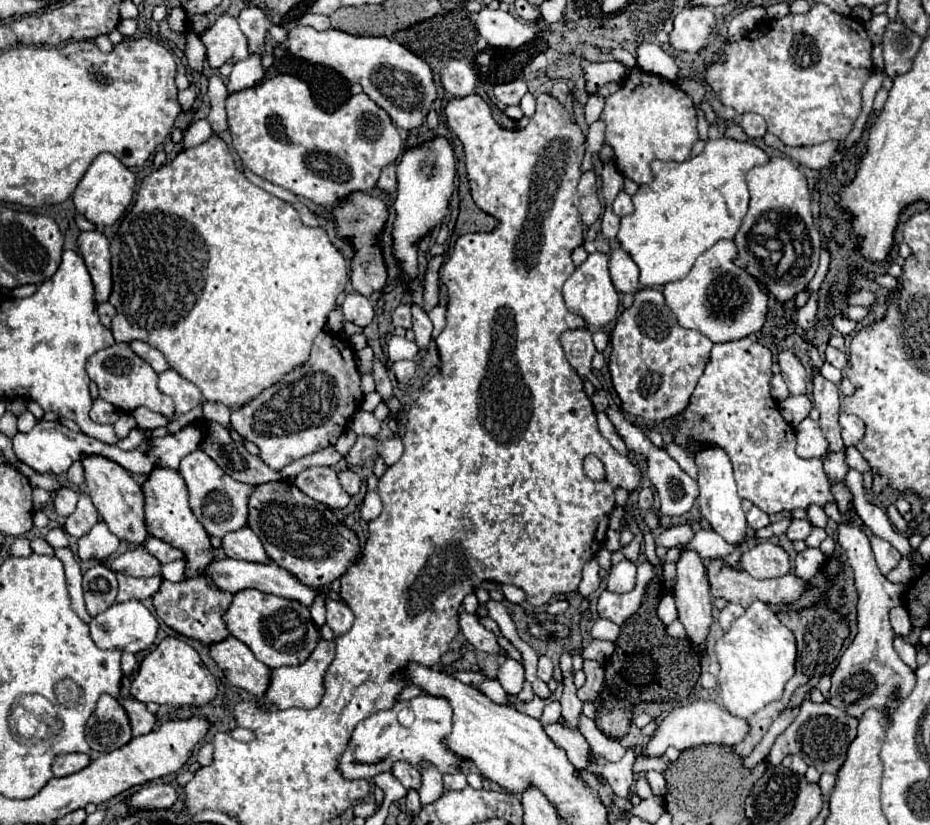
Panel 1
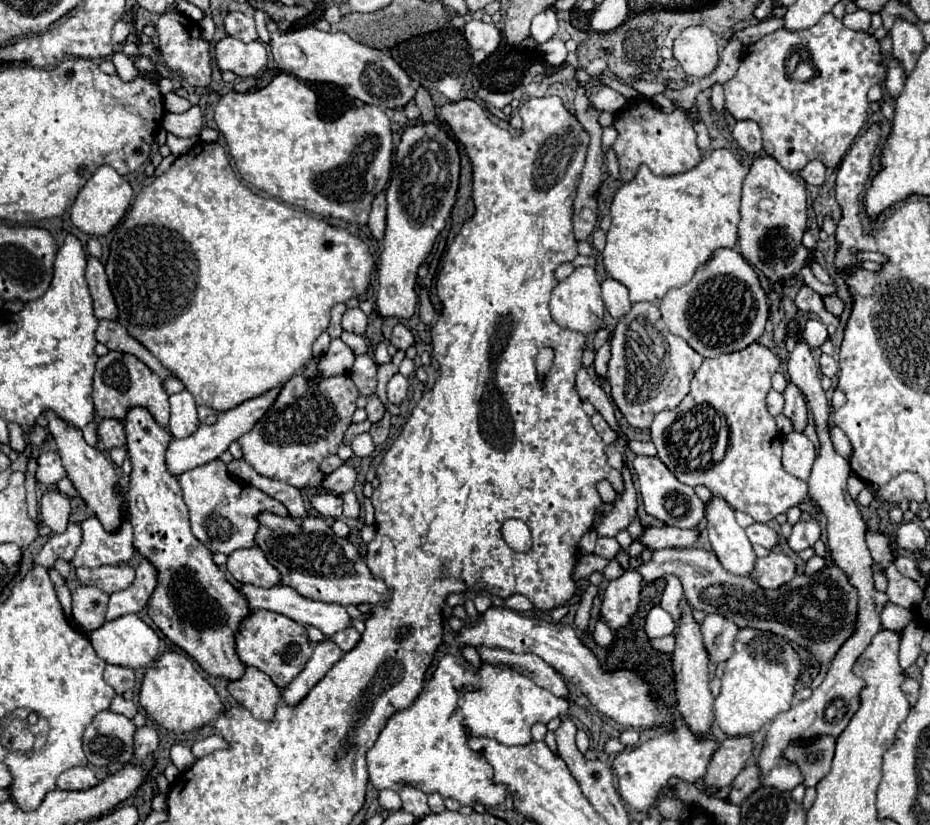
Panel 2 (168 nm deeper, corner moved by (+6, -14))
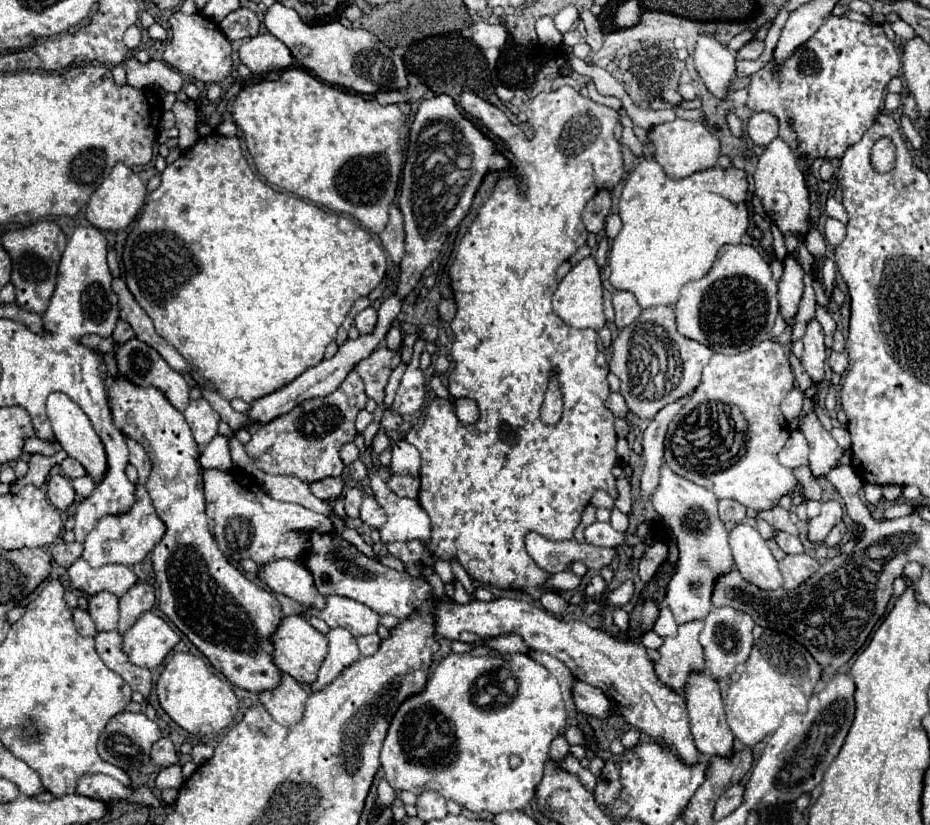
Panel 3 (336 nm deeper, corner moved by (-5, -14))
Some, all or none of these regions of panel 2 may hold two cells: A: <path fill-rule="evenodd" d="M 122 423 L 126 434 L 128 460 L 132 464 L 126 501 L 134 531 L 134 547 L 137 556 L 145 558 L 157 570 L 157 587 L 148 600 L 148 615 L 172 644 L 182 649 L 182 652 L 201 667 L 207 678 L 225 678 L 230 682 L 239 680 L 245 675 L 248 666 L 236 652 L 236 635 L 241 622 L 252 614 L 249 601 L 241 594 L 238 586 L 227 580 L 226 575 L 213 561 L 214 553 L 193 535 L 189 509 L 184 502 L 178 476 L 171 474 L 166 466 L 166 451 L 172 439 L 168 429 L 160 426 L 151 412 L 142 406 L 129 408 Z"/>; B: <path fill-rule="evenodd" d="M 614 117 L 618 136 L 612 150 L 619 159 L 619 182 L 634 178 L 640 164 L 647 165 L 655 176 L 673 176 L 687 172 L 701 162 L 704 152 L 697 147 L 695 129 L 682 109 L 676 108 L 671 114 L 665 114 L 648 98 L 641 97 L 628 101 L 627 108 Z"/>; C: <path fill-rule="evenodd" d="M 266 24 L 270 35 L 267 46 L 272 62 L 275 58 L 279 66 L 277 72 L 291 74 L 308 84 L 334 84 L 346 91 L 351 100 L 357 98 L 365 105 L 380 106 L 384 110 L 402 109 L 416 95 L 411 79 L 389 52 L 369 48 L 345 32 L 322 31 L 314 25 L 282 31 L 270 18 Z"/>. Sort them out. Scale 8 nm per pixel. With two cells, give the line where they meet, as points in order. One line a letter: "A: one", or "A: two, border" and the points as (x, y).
A: one
B: one
C: one

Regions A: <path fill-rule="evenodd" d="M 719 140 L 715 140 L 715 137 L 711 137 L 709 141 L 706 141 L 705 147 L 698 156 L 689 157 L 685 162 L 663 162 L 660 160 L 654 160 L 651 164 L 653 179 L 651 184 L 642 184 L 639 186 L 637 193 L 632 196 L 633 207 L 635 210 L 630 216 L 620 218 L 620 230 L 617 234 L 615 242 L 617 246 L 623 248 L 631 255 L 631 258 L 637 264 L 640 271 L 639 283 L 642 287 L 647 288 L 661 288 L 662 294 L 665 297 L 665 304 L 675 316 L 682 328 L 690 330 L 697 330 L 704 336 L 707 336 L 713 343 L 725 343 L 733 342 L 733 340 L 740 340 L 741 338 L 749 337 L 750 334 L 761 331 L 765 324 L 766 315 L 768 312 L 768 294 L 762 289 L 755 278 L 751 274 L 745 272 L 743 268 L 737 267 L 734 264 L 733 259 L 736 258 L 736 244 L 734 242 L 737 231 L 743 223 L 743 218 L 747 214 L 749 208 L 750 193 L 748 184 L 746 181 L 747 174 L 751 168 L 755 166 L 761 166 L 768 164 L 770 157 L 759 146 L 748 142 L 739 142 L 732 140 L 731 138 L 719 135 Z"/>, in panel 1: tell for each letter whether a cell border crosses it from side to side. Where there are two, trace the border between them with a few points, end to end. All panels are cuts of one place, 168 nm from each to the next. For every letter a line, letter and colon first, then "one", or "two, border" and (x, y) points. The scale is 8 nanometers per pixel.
A: two, border (733, 240), (719, 239), (694, 260), (688, 272), (681, 279), (668, 281), (661, 288)

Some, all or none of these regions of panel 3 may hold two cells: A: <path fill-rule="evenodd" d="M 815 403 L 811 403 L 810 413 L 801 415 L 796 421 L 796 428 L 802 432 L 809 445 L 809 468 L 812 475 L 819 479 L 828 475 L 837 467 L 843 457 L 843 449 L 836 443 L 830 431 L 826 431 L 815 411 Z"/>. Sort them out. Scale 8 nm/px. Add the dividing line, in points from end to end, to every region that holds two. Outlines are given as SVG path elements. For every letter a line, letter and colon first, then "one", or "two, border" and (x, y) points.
A: one

